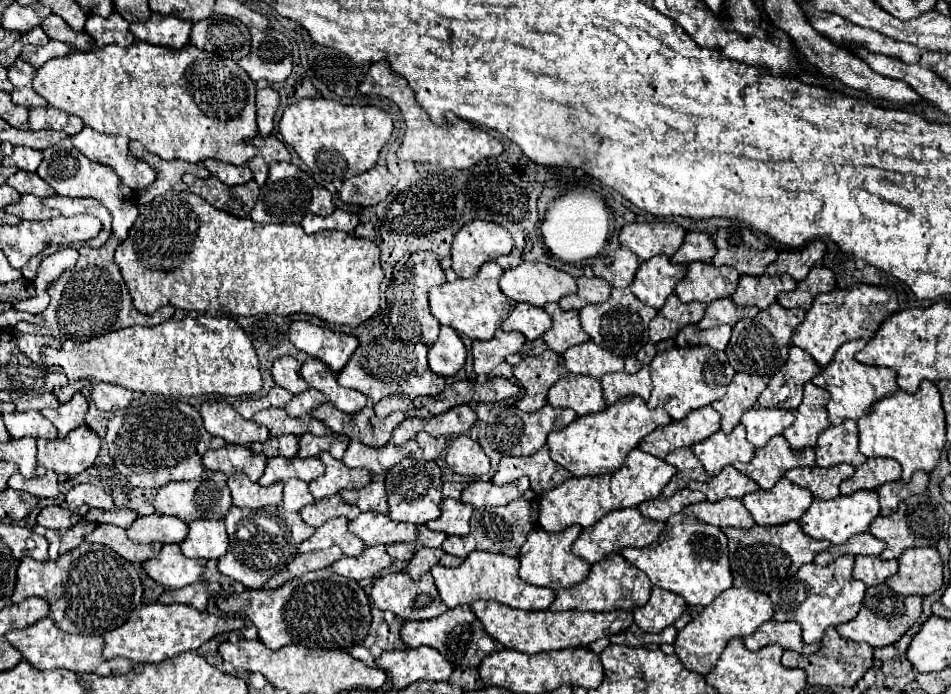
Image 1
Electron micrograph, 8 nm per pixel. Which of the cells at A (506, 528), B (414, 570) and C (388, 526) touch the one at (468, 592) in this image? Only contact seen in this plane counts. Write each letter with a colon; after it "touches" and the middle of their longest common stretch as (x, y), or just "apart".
A: touches (491, 552)
B: touches (445, 566)
C: apart

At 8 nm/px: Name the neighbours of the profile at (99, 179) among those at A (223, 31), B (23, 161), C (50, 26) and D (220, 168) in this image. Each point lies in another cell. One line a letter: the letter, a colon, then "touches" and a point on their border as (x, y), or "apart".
A: apart
B: touches (40, 163)
C: apart
D: apart

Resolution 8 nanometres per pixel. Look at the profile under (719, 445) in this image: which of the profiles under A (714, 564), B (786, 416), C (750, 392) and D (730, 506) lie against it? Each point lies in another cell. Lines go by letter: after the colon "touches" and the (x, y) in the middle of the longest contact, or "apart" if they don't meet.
A: apart
B: touches (746, 436)
C: touches (730, 431)
D: apart

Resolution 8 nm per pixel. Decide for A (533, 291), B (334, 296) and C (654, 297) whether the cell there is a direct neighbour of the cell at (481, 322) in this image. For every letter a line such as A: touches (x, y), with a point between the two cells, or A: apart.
A: touches (502, 291)
B: apart
C: apart

